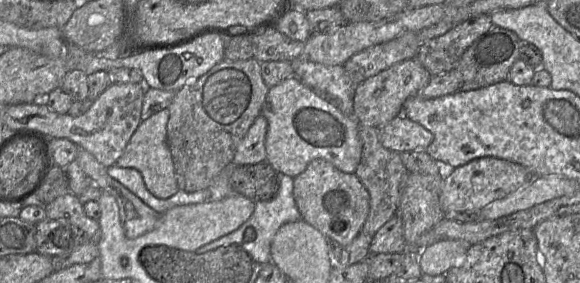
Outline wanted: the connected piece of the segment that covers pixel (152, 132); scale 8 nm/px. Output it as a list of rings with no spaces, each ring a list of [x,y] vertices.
[[[163,109],[148,119],[141,121],[125,147],[123,154],[113,165],[139,171],[147,189],[159,199],[167,199],[179,190],[172,155],[167,143],[168,120],[169,110]]]

